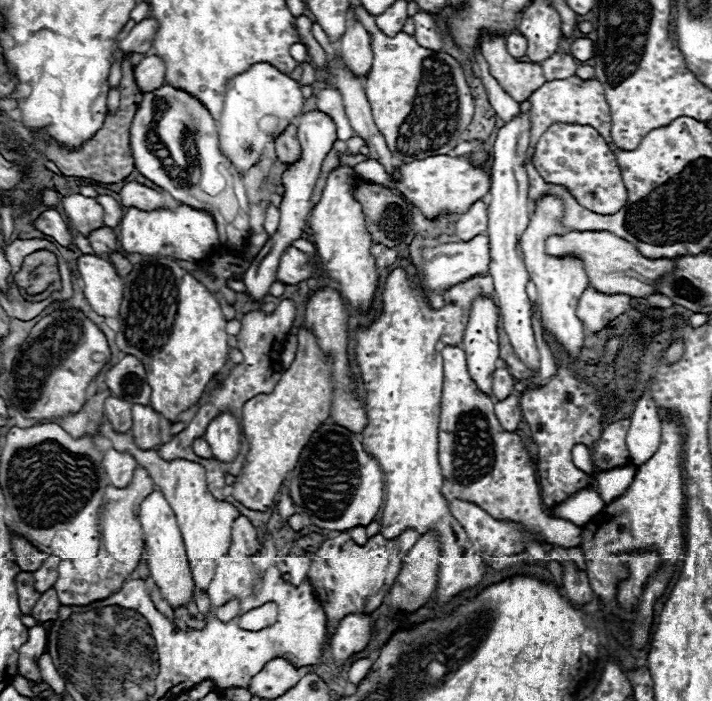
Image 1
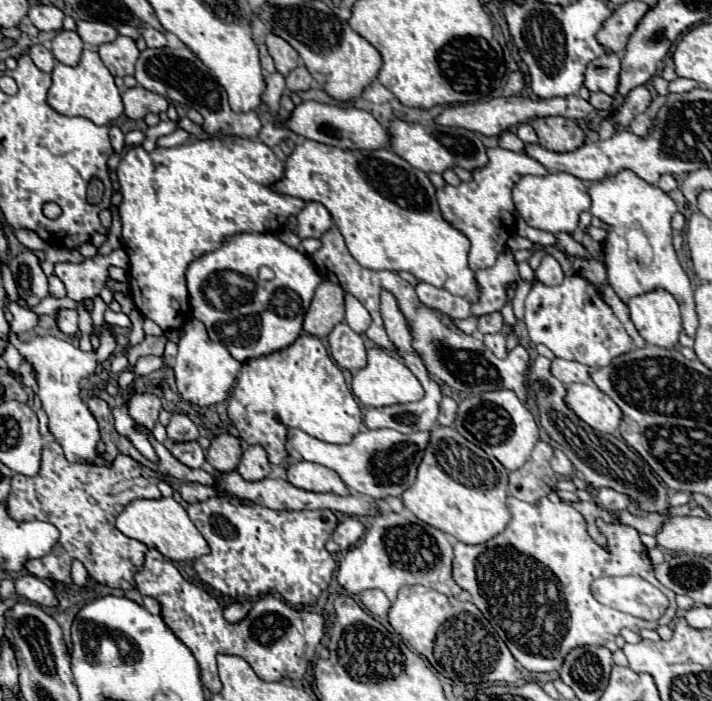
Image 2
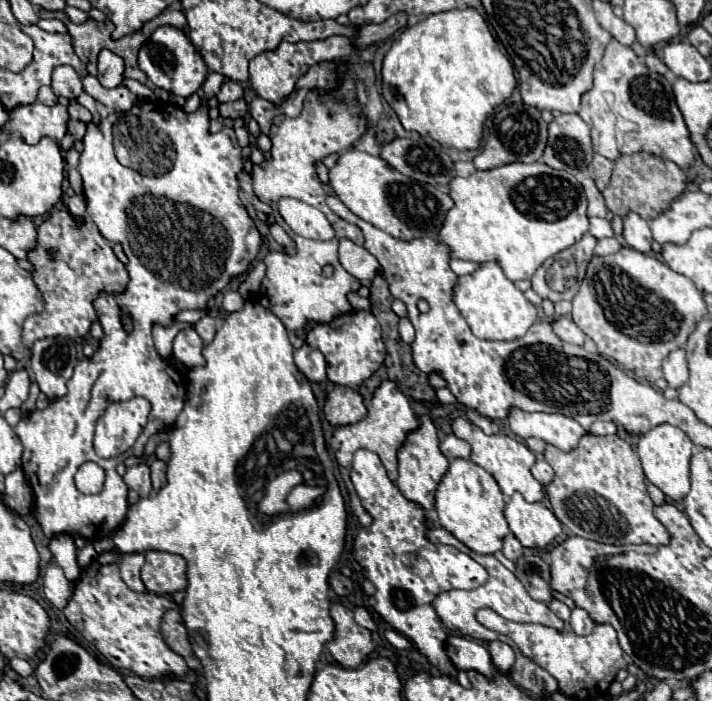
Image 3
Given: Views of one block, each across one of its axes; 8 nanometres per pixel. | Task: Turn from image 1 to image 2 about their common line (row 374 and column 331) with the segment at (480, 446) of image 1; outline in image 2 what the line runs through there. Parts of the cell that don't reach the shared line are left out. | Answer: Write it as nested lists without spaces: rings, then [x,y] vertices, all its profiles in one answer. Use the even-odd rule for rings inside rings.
[[[288,428],[286,454],[290,460],[322,464],[334,470],[350,490],[380,500],[386,496],[402,496],[402,492],[410,488],[410,484],[416,478],[416,468],[424,456],[428,436],[428,432],[402,434],[394,430],[366,430],[356,434],[354,440],[348,444],[328,444],[308,436],[298,428]]]

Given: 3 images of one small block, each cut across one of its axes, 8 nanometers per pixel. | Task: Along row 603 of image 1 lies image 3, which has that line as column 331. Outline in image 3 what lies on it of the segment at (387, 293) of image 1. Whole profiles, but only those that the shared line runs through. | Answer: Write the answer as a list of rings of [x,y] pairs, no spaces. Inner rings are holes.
[[[384,380],[384,382],[376,388],[376,392],[374,392],[374,396],[372,396],[372,402],[370,402],[370,406],[368,406],[368,416],[366,416],[364,420],[356,422],[356,424],[340,426],[340,428],[334,432],[334,436],[332,436],[332,440],[330,440],[330,446],[332,446],[332,450],[334,450],[340,476],[344,478],[346,488],[348,488],[348,494],[350,494],[350,510],[358,516],[358,520],[360,520],[362,526],[370,526],[370,524],[372,524],[372,518],[370,518],[370,514],[362,508],[362,504],[360,504],[358,498],[356,498],[354,488],[350,486],[348,474],[350,474],[354,450],[372,450],[372,452],[376,452],[376,454],[380,456],[380,460],[382,460],[386,472],[388,472],[388,478],[396,482],[396,478],[398,478],[398,470],[396,470],[396,466],[398,466],[398,462],[396,462],[396,450],[398,450],[400,444],[404,442],[406,434],[408,434],[410,430],[414,430],[416,426],[418,426],[418,420],[416,420],[416,416],[414,416],[414,412],[412,412],[412,408],[410,408],[408,398],[400,392],[400,388],[398,388],[394,382]]]

